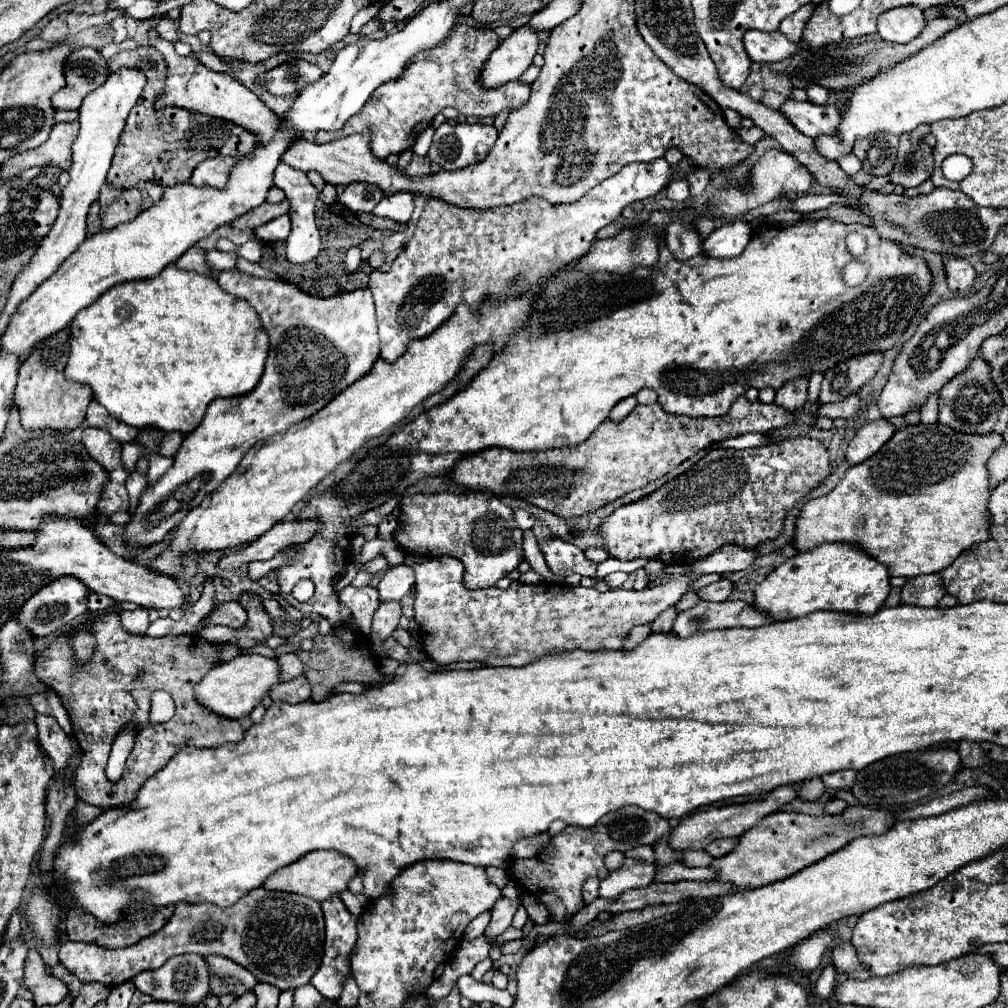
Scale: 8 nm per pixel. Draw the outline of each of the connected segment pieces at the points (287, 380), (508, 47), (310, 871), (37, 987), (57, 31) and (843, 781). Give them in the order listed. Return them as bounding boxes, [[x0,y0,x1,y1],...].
[[124,269,380,553],[480,27,536,89],[264,851,356,903],[24,949,68,1005],[40,19,68,45],[820,771,856,789]]

